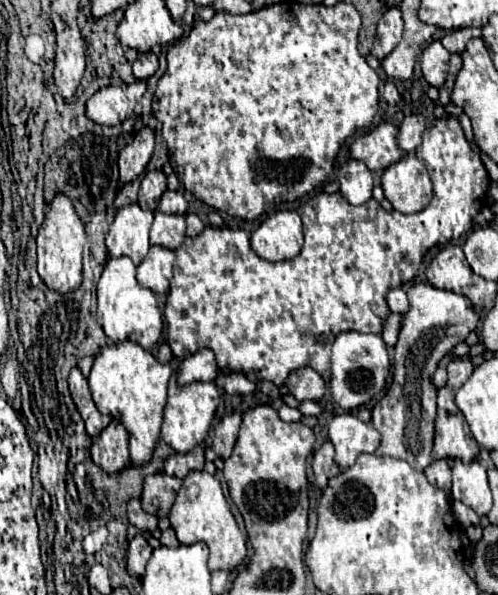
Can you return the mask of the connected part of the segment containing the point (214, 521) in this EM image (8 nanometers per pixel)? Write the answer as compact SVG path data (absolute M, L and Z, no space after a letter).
M205 470L189 472L183 480L181 490L177 492L177 500L169 512L169 522L173 530L177 532L177 538L181 544L195 544L205 542L209 546L209 570L235 570L243 564L247 558L247 538L239 530L229 504L223 496L219 480L215 480Z

